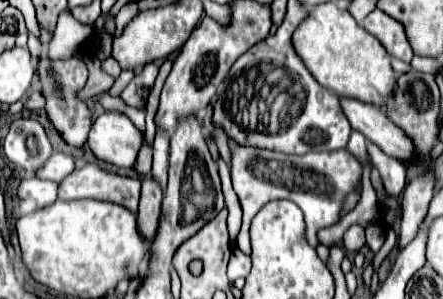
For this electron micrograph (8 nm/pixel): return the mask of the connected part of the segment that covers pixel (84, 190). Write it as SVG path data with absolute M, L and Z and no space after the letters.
M88 163L58 183L58 199L98 199L118 203L130 211L138 211L140 179L106 173L96 163Z

